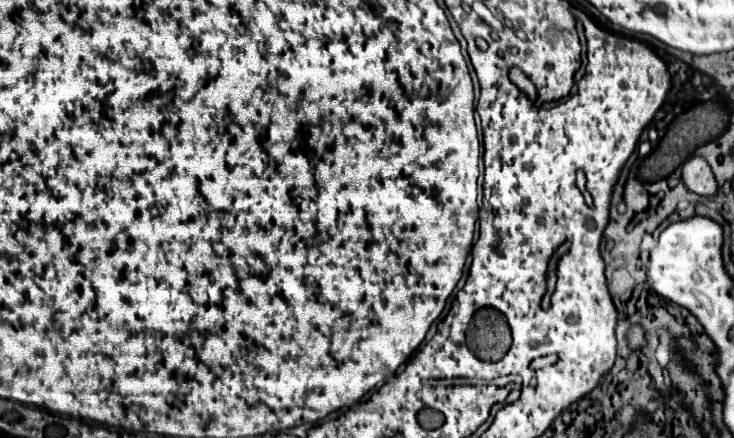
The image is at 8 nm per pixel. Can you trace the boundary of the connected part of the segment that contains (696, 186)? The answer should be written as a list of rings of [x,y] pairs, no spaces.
[[[692,158],[684,164],[682,178],[688,190],[700,194],[700,196],[716,196],[718,182],[704,158]]]

